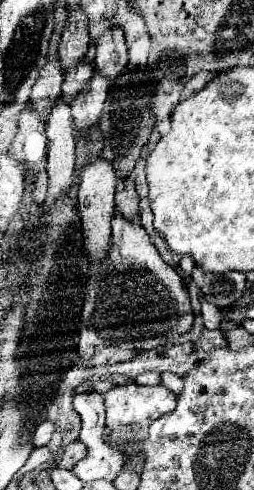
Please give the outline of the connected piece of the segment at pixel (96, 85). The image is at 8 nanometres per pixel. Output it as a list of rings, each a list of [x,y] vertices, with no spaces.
[[[96,70],[88,80],[88,86],[82,92],[78,92],[72,102],[72,118],[76,132],[84,132],[86,128],[98,124],[108,90],[110,90],[110,78],[102,76]]]

